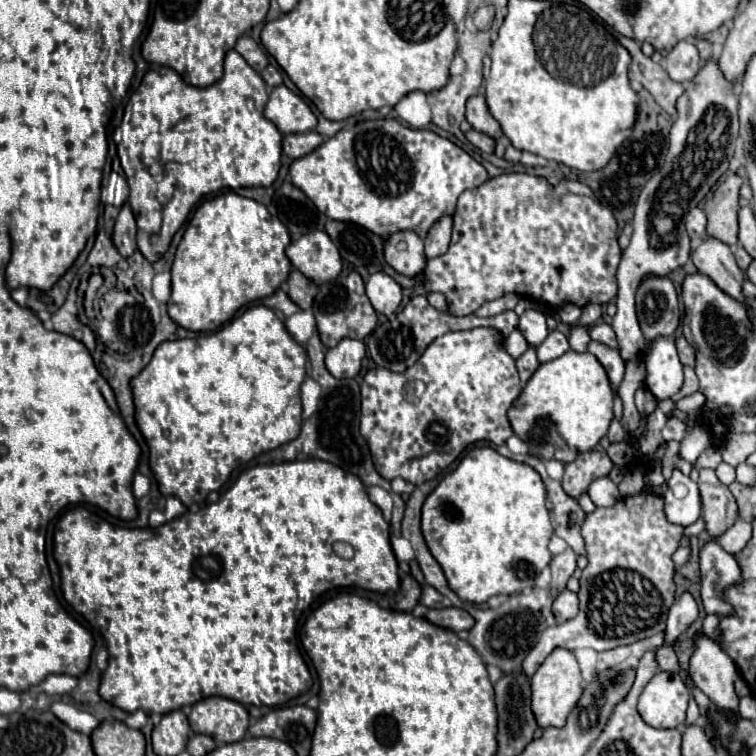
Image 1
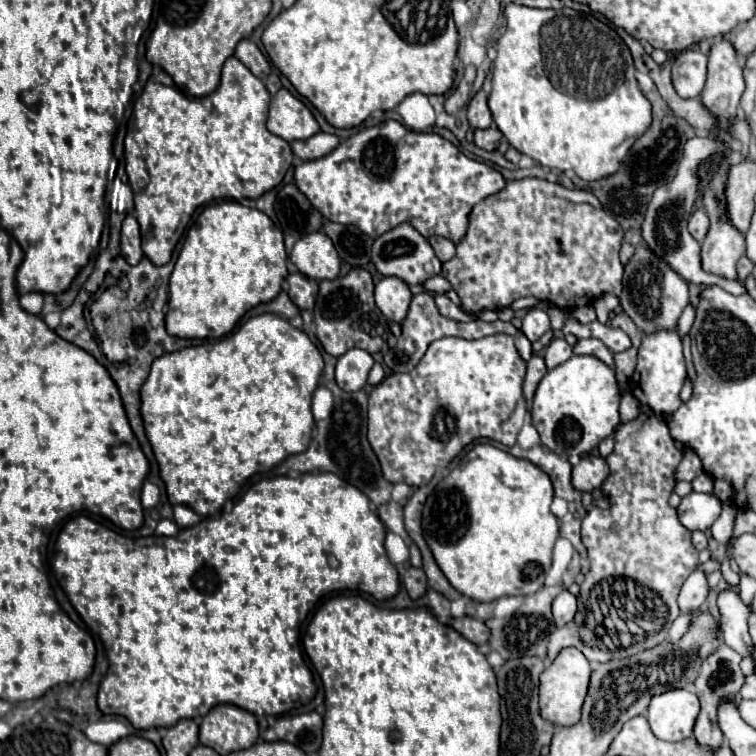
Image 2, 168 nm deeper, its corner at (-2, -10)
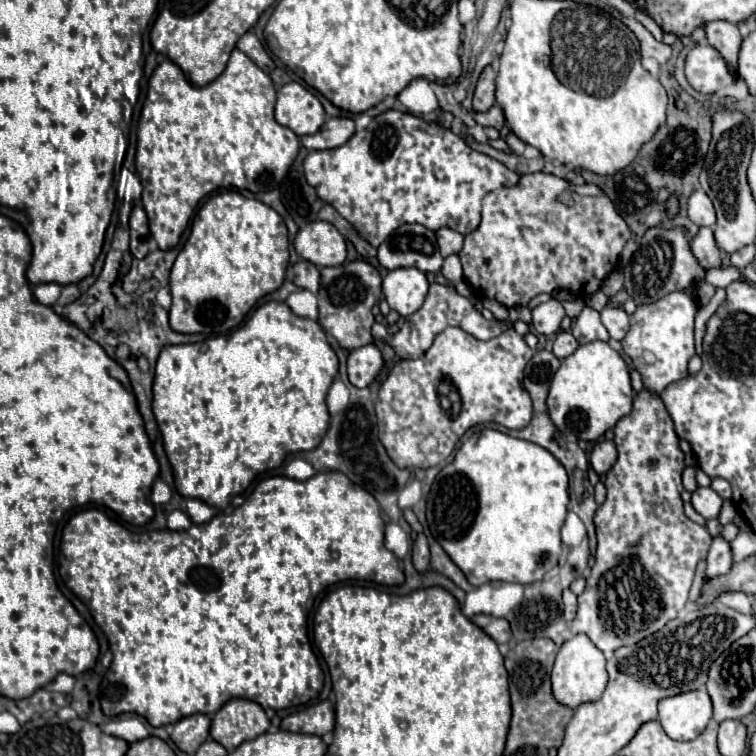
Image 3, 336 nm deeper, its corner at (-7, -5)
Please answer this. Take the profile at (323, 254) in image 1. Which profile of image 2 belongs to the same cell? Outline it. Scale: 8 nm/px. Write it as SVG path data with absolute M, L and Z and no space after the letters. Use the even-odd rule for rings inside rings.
M321 231L301 237L295 243L289 259L295 263L299 273L315 281L331 281L339 275L339 255L331 239L327 239L327 235Z

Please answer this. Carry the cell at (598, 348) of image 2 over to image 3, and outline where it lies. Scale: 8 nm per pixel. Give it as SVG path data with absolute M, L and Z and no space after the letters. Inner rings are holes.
M584 306L582 312L578 314L578 318L574 320L572 334L580 344L588 344L594 340L604 340L604 342L610 340L608 330L600 322L600 312L590 308L590 306Z

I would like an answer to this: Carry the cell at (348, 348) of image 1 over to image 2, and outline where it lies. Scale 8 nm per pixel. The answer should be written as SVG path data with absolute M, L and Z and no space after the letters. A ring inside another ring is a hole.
M349 349L337 359L335 381L343 391L359 391L367 383L367 373L373 367L373 357L363 349Z

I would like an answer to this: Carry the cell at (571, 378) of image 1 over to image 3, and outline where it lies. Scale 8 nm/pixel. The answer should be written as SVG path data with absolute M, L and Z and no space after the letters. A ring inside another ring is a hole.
M594 340L570 354L554 374L548 394L548 414L564 436L576 434L578 440L584 442L600 440L606 430L614 428L620 418L630 414L634 396L630 370L622 354L608 342Z

